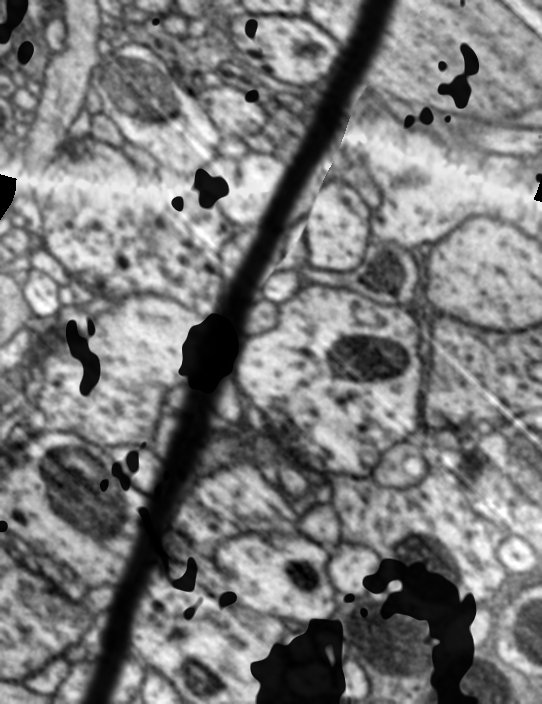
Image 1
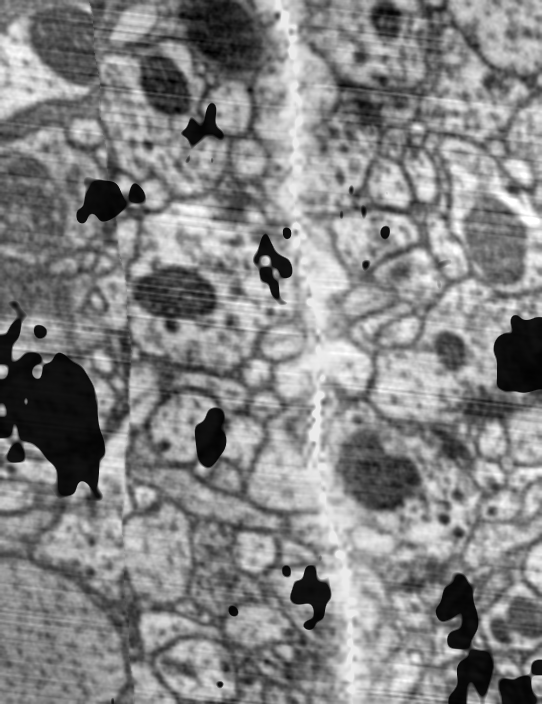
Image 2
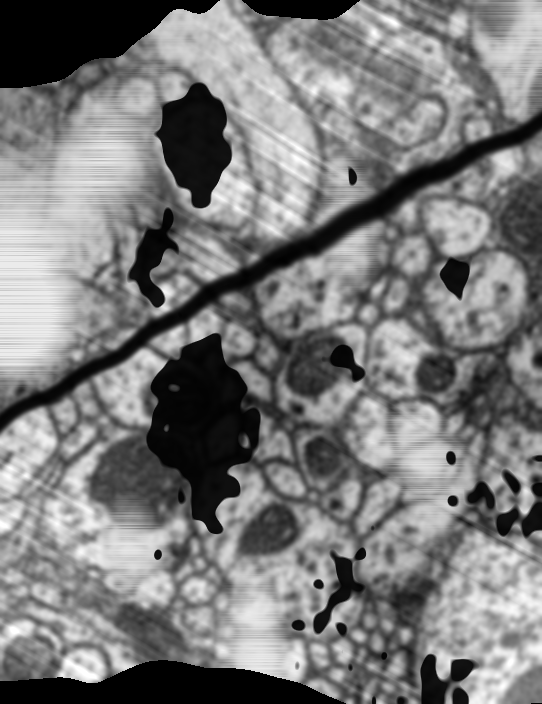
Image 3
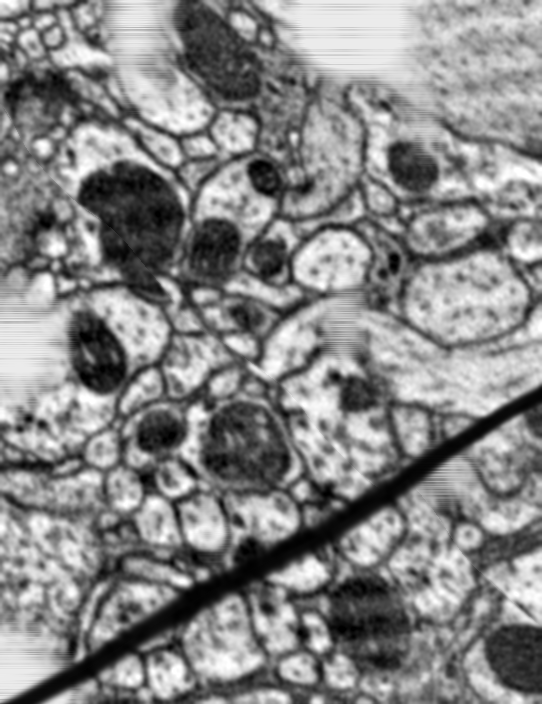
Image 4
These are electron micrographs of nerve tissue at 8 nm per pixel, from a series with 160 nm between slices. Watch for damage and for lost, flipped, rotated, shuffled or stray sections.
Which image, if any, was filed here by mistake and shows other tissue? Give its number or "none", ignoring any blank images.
none

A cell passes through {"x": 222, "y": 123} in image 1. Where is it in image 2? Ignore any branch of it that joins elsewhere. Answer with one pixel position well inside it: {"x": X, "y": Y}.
{"x": 250, "y": 625}

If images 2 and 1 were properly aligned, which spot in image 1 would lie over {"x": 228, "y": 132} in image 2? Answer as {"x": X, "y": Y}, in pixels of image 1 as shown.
{"x": 351, "y": 529}

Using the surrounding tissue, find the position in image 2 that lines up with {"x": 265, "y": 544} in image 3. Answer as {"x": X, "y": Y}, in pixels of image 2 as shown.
{"x": 465, "y": 365}

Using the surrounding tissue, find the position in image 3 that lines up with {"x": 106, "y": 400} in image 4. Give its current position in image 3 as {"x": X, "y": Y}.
{"x": 301, "y": 522}

